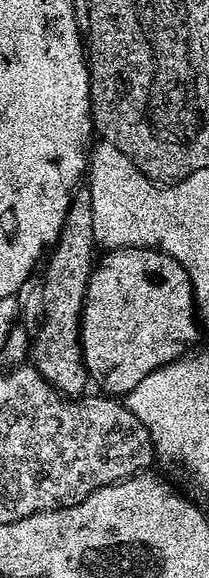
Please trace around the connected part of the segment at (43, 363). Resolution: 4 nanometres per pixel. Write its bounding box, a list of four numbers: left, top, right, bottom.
[31,188,96,396]

